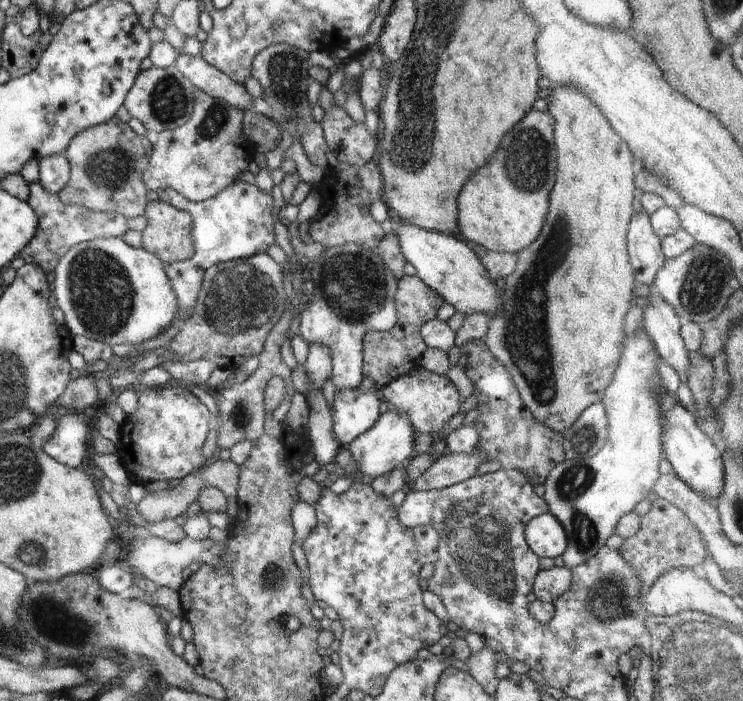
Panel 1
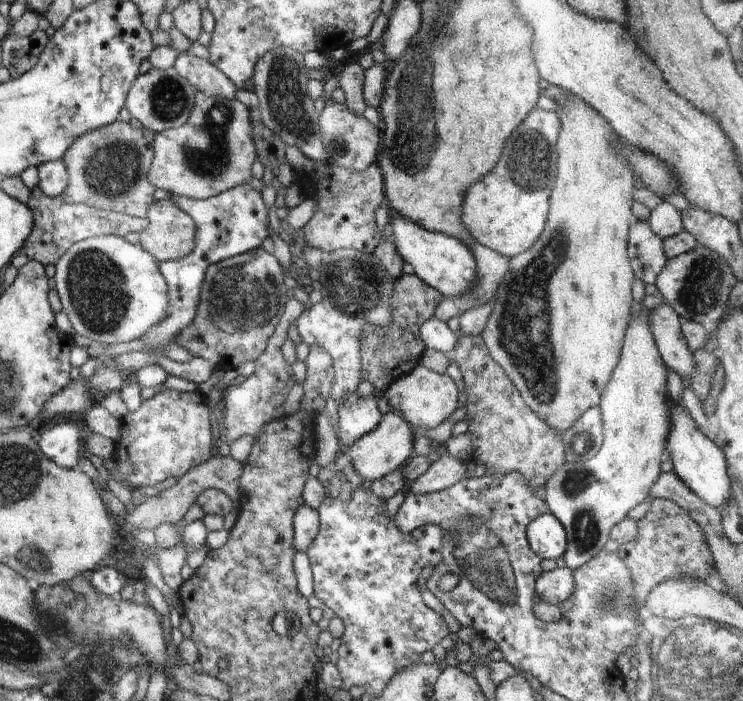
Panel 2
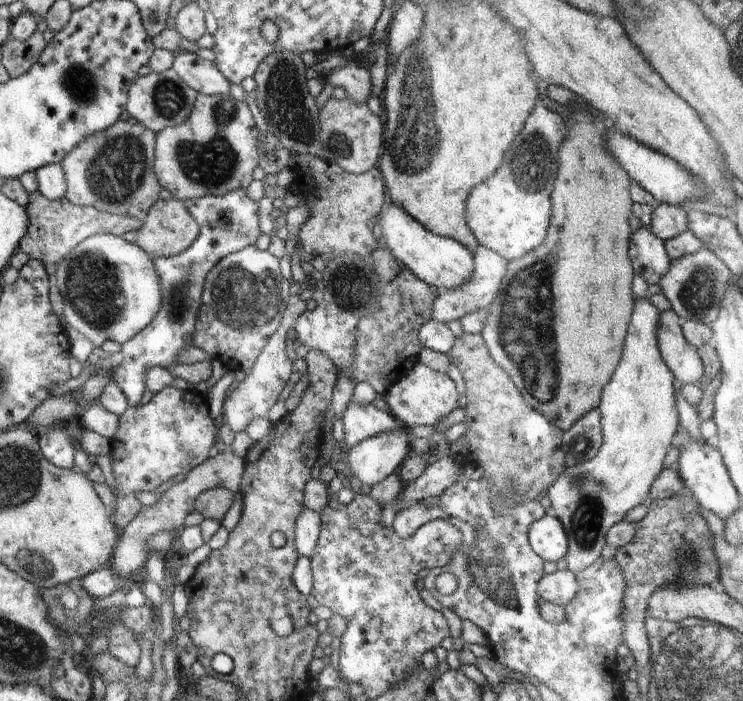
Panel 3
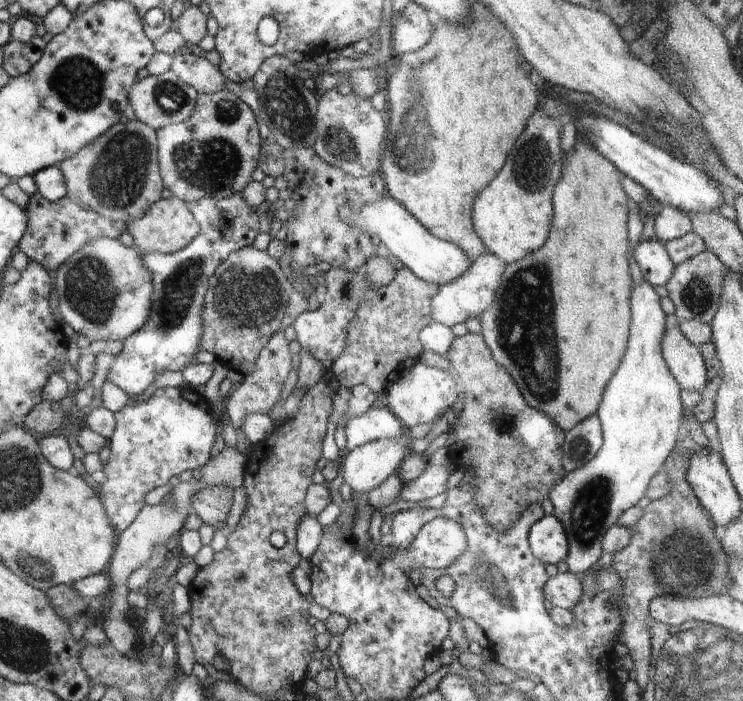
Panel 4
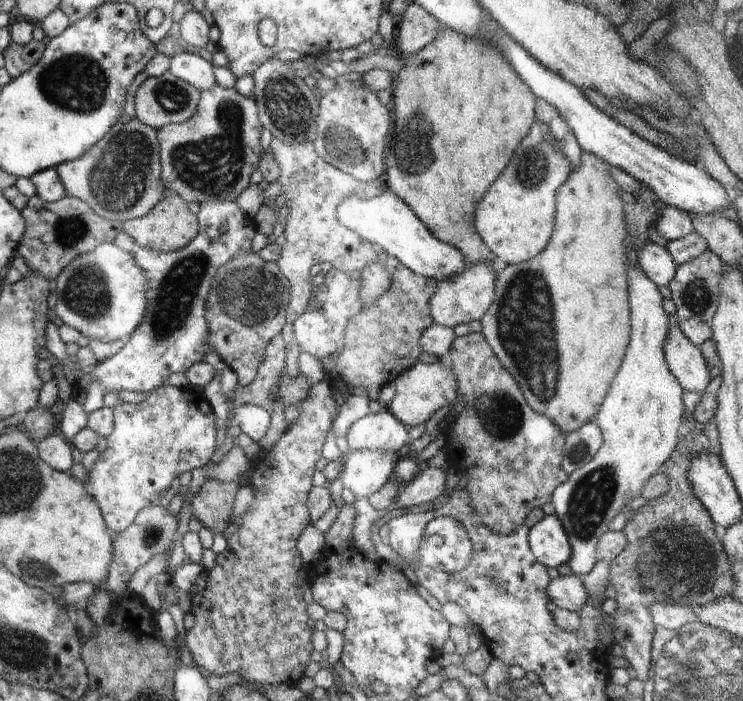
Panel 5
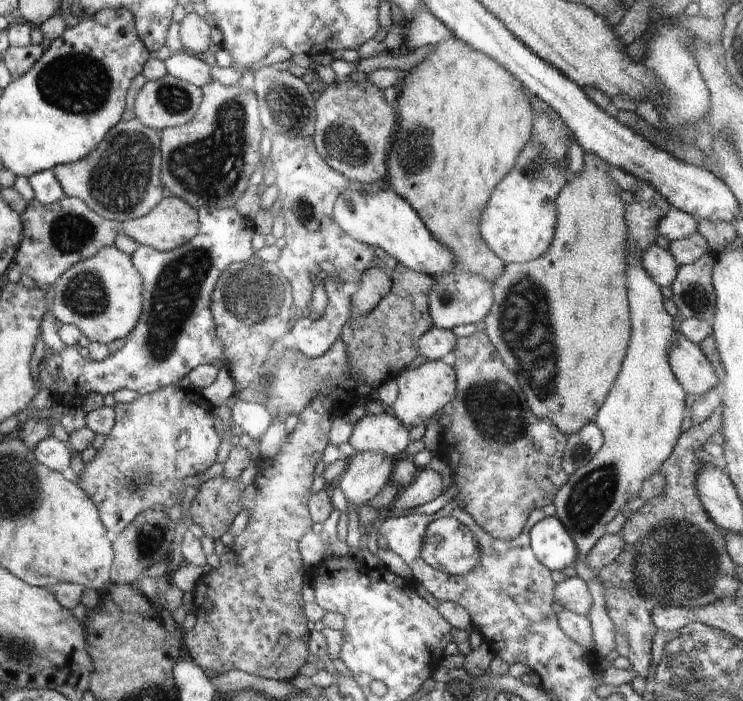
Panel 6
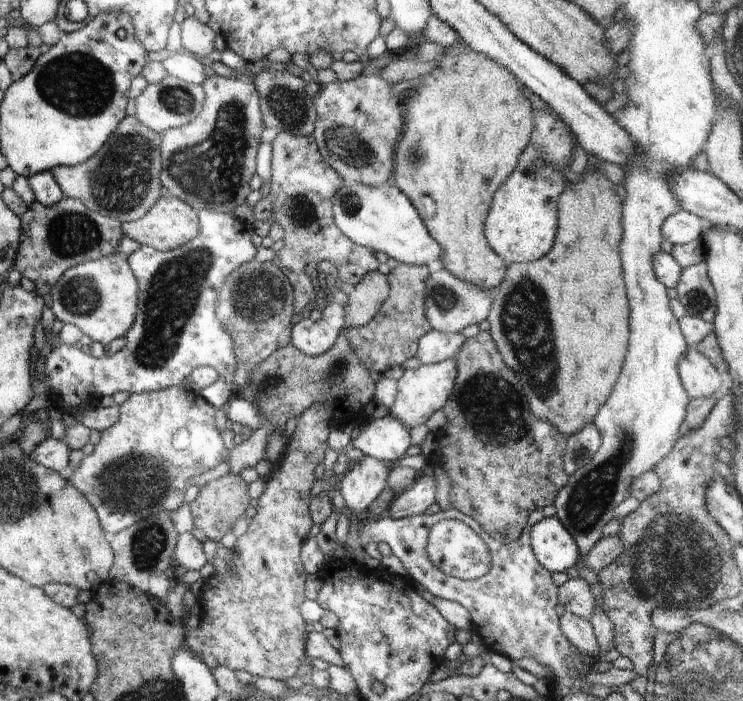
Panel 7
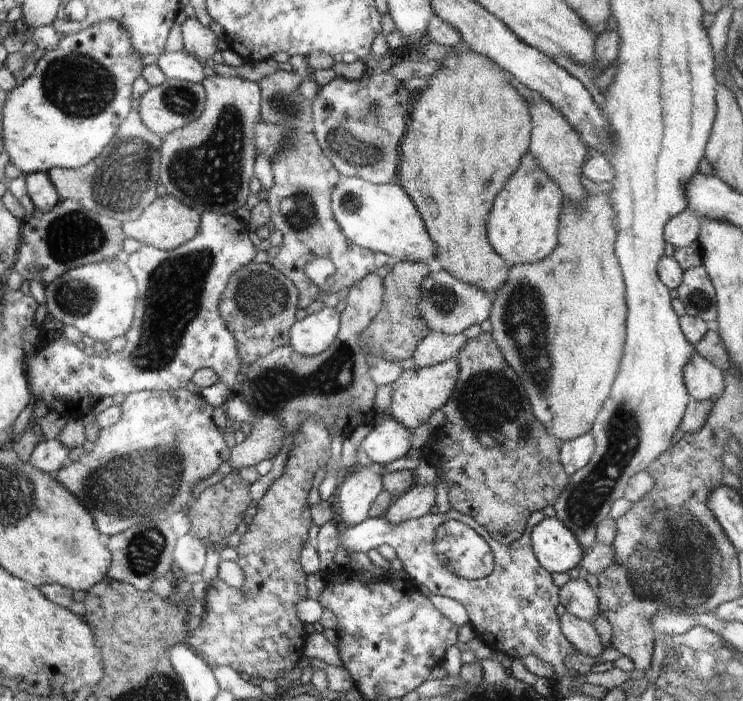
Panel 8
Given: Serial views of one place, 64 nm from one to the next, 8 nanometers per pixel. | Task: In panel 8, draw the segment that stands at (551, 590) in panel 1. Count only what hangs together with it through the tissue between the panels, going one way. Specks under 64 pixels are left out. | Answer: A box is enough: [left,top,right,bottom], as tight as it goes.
[559,577,599,624]

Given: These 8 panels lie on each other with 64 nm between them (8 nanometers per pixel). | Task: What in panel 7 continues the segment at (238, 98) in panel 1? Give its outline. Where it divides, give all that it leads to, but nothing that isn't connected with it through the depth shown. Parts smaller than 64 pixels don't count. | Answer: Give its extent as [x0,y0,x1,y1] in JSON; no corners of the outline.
[162,50,208,86]

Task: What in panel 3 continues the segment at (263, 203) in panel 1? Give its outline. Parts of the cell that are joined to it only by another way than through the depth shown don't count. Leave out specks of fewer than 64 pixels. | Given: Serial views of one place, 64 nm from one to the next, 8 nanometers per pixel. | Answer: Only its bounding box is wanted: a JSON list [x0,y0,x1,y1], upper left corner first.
[113,189,262,407]

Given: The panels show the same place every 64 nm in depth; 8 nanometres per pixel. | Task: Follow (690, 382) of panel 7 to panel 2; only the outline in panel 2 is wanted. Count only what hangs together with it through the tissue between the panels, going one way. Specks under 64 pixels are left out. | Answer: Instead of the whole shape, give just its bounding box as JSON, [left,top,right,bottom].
[649,302,697,378]

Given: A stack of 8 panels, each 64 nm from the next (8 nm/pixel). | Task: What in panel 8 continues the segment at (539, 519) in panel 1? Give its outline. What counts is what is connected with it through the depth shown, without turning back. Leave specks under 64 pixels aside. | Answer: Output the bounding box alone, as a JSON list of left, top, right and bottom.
[531,517,588,574]

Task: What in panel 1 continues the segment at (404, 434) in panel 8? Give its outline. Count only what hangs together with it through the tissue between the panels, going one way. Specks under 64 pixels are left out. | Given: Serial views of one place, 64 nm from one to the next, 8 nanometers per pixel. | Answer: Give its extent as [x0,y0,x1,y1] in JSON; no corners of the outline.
[331,388,381,448]

